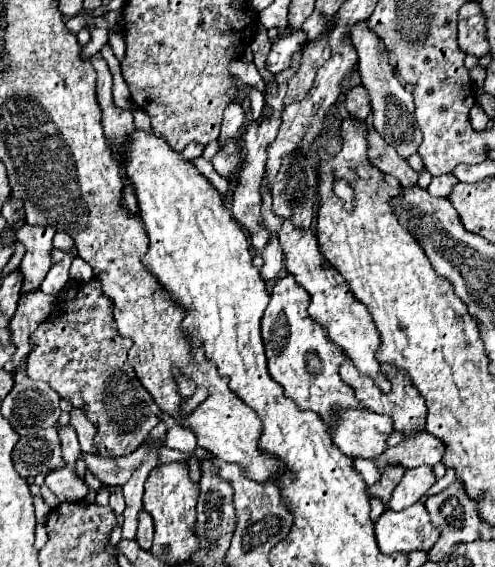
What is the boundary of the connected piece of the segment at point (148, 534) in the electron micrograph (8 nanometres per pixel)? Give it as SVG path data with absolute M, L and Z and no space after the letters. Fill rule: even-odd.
M145 509L139 511L137 543L141 545L141 549L149 549L151 543L153 543L153 519L151 519L151 515L149 515Z

